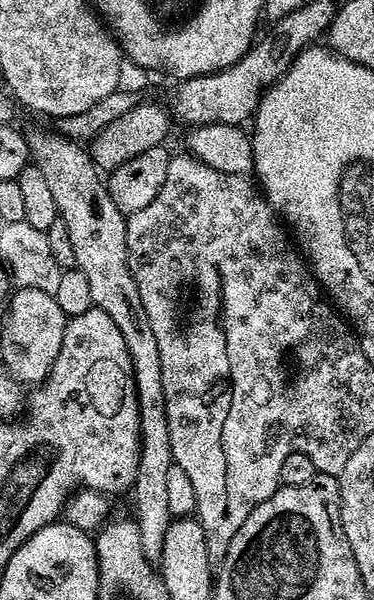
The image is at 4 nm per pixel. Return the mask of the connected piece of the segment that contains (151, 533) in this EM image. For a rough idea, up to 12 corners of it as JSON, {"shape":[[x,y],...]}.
{"shape":[[30,131],[94,309],[129,348],[139,405],[133,517],[155,564],[169,512],[161,352],[127,220],[80,143]]}

